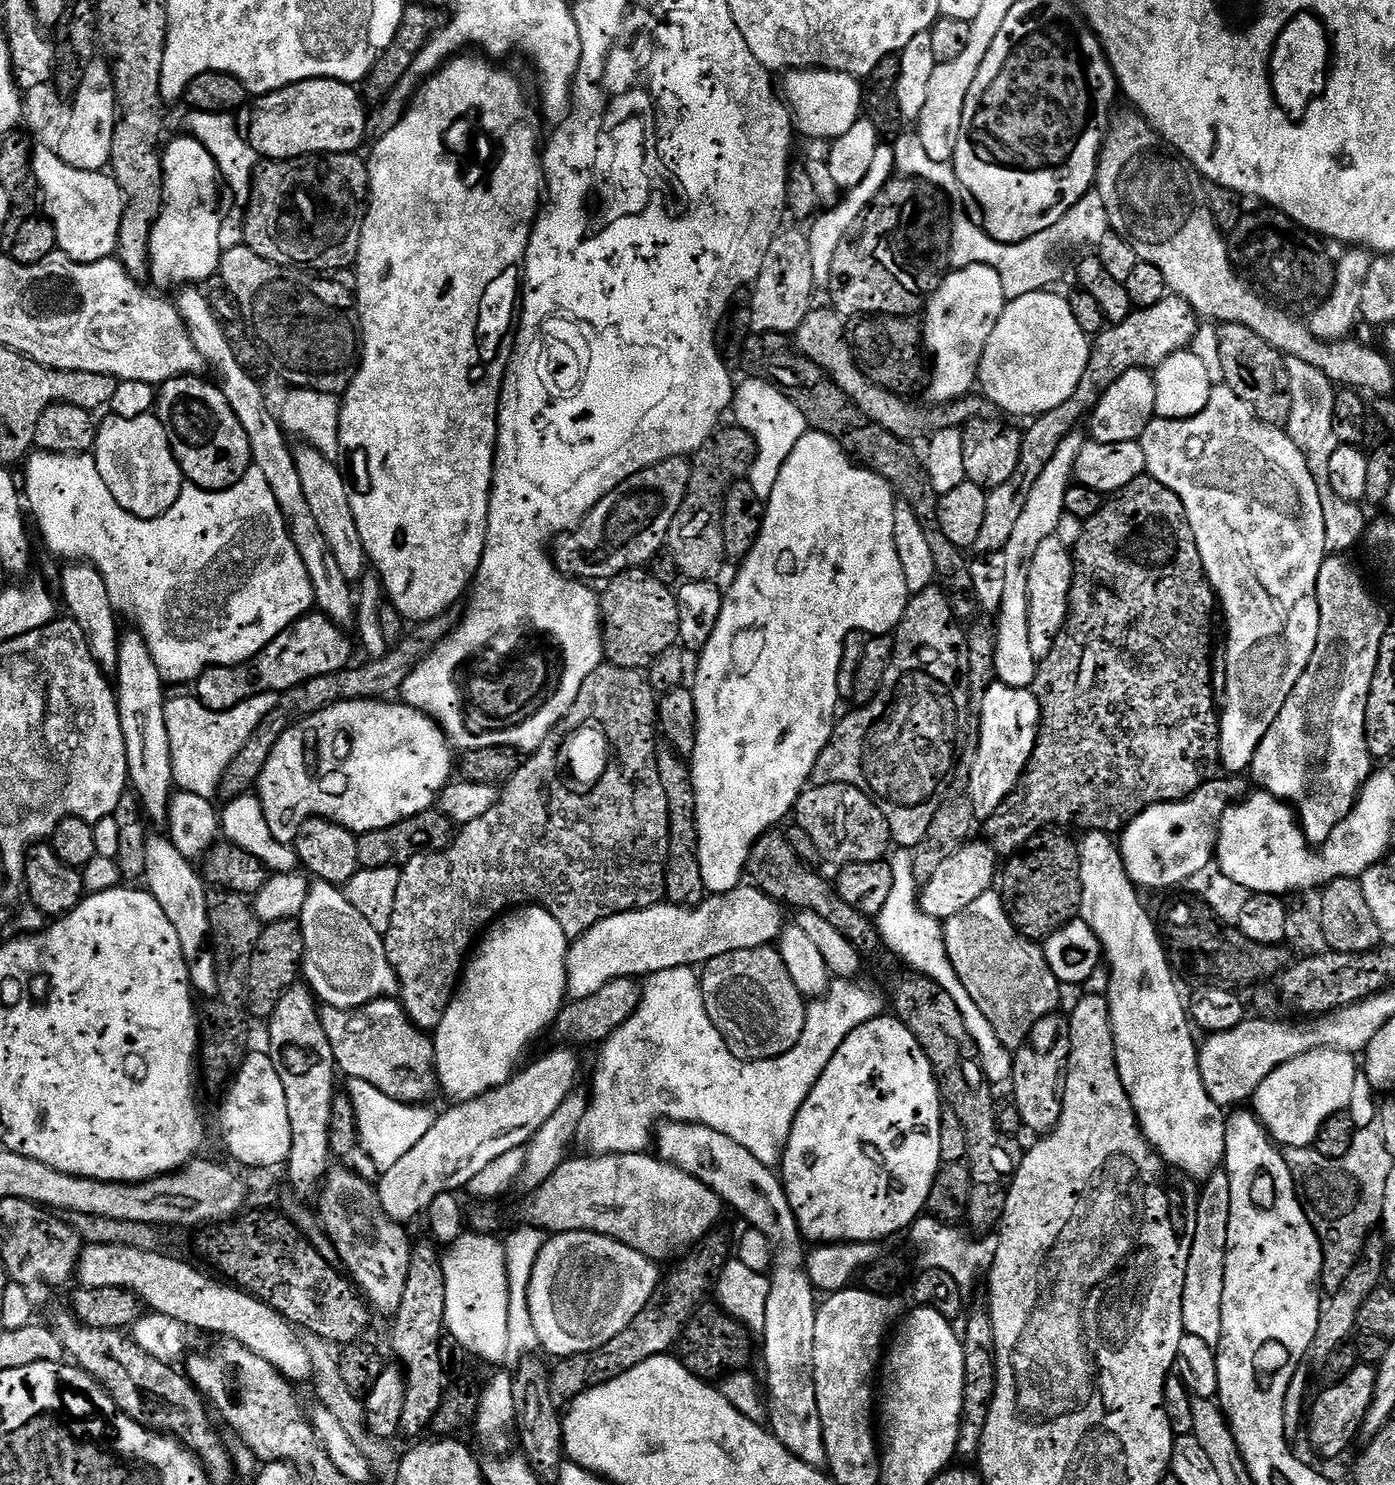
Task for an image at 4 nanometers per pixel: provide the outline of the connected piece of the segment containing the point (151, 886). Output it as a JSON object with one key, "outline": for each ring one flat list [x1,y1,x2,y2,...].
{"outline":[[167,838,161,840,148,840,146,846,146,870,143,879,148,880,147,891,162,906,166,918,170,918,174,930,178,933,178,942,182,942,182,954,189,962,196,959,204,952,204,947,209,947,212,923,208,913,209,889,206,887,201,873,194,869,193,861,187,860,173,846]]}

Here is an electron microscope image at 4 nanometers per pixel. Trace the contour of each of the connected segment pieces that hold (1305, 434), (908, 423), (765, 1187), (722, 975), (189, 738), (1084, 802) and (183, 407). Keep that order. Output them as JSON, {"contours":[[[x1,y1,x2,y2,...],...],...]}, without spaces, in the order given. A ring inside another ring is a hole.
{"contours":[[[1297,360,1288,364,1288,374,1291,380,1292,409,1286,425,1288,436,1302,450,1306,458,1306,466,1310,466,1310,474,1314,474,1314,482,1318,486,1318,498,1322,498,1322,514,1326,518,1326,534,1331,551,1336,554,1343,553,1343,548,1352,548,1356,543,1361,543,1362,528,1360,530,1360,512,1355,503,1346,498,1338,498,1334,494,1334,486,1330,486,1330,458,1336,448,1341,447,1334,434,1334,410,1332,403,1336,397,1333,385,1325,382,1326,378,1314,366],[1311,384,1324,385,1320,393,1312,393]],[[831,306,813,307,808,317,802,322,802,326,798,326,795,330,794,347,800,355,810,358,810,362,818,365,852,399,853,404,866,414,866,418,878,422,882,430,890,430,890,434,909,442,917,442,916,440,920,439,923,441,941,428,960,428,969,420,993,419,998,412,998,409,980,394,969,394,962,400,953,400,952,403,943,407,932,406,929,407,929,412,923,412,922,409,908,404,912,402,905,397,889,392,880,384,866,379,860,365,856,363,856,354,846,335,845,317,838,315,836,309]],[[664,1122,655,1129,654,1148,659,1159,672,1164,678,1170,698,1178,706,1186,710,1186,720,1195,720,1199,732,1204,749,1220,751,1227,766,1236,771,1244,772,1265,770,1269,770,1298,766,1298,766,1322,762,1329,764,1335,764,1368,768,1371,768,1388,766,1384,766,1403,768,1405,767,1423,773,1436,791,1450,802,1462,823,1469,828,1463,826,1446,824,1445,824,1427,818,1414,818,1398,816,1397,816,1367,812,1365,812,1343,814,1342,814,1326,818,1307,817,1293,814,1291,812,1279,806,1271,806,1248,802,1243,800,1227,796,1221,794,1210,790,1210,788,1195,784,1193,781,1177,769,1165,758,1162,746,1146,734,1142,734,1138,726,1138,718,1130,705,1124,685,1124,683,1122]],[[775,947,734,950,703,965,700,989,706,1014,740,1060,772,1060,789,1052,802,1038,806,997,794,986,786,962]],[[264,692,252,696,228,711,216,712,206,707,195,695,172,697,164,705,167,734,170,736,173,759,173,785,179,790,199,797,213,799,219,791,225,770,232,764,239,749,253,736,254,730,267,713,277,708,279,695],[184,755,193,762,184,762]],[[1147,474,1134,478,1134,482,1130,482,1119,492,1109,495,1105,499,1104,505,1098,510,1098,514,1094,514,1094,518,1083,521,1081,530,1081,538,1074,547,1074,571,1072,573,1072,589,1068,595,1068,619,1062,629,1062,634,1056,637,1052,648,1048,655,1039,661,1036,669,1036,677,1032,683,1031,692,1036,695,1036,701,1040,707,1040,730,1036,733,1036,745,1032,751,1032,757,1028,763,1027,769,1020,778,1014,791,1011,792,1002,802,1002,806,998,806,994,814,985,819,984,832,987,843,995,849,997,855,1002,858,1010,858,1016,853,1025,849,1039,835,1041,830,1055,827,1054,824,1068,824,1073,820,1076,824,1081,824,1084,830,1107,829,1108,812,1128,812,1127,814,1135,814,1137,812,1145,812,1151,804,1167,804,1174,800,1186,800,1193,792,1197,792,1203,784,1213,775,1212,772,1218,768,1220,764,1220,726,1218,723,1218,704,1212,701,1212,615,1217,615,1218,601,1216,593,1212,591,1212,584,1208,581,1206,570,1202,566,1202,554,1198,554,1198,542,1194,538,1194,530,1188,521,1186,514,1186,506,1182,506,1182,502,1178,498,1178,494,1174,494,1174,490,1170,490,1166,486,1162,486,1162,482,1158,482,1153,476]],[[196,374,175,376,173,380,159,385,158,415,185,481,189,485,203,488,205,492,222,492,225,488,234,486,253,467,252,451,246,430,242,430,242,422,238,422,234,410,230,410,230,402,226,402,224,391,215,383,207,384,200,378]]]}

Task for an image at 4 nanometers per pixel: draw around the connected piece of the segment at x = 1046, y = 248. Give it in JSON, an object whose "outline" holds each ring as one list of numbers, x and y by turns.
{"outline":[[1087,192,1084,199,1077,202,1057,224,1042,230,1030,240,1020,244,1003,244,988,235,979,223,968,217,968,212,960,208,951,213,952,247,955,255,964,256,964,264,989,264,1002,278,1002,285,1007,289,1007,299,1016,300,1026,294,1047,289,1052,280,1052,271,1056,268,1055,256,1064,248,1064,243,1084,244,1087,240,1095,241,1109,231,1108,215,1102,206,1099,192]]}

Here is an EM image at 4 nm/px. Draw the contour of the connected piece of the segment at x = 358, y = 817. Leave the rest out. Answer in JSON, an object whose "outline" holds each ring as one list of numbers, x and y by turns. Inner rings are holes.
{"outline":[[379,700,340,701,337,704,322,709,320,712,314,713,312,716,298,719,291,726,285,728,283,734,278,738,278,742,266,762,266,766,262,770,259,782,260,789,258,795,260,805,264,811,266,822,270,826,270,834,274,834,277,838,282,838,283,843,289,846,295,845,296,832,307,820,313,818,333,820,335,824,342,825,346,831,353,834,373,832,374,830,382,830,386,826,394,826,398,822,409,820,412,816,429,811,437,803,440,793,448,787,454,776,453,745,448,737,445,736,443,728,425,712,420,712,417,708,411,708,403,702,397,702,397,704,388,703,392,702,381,702]]}

